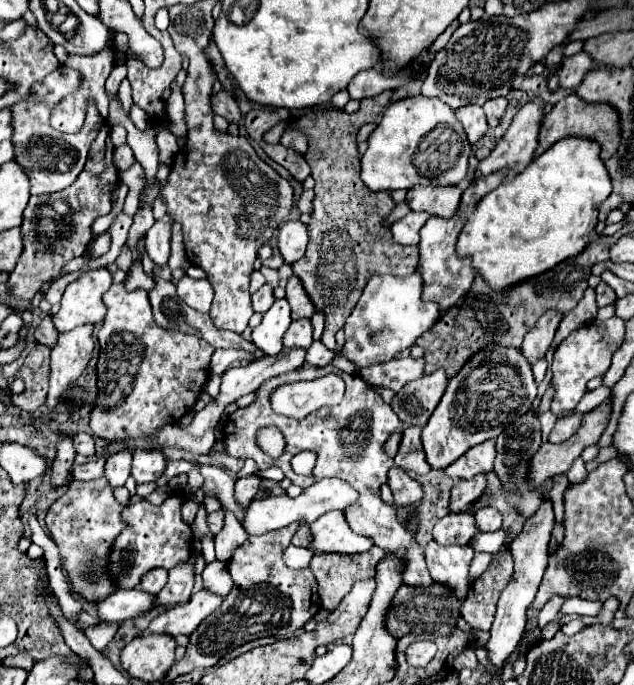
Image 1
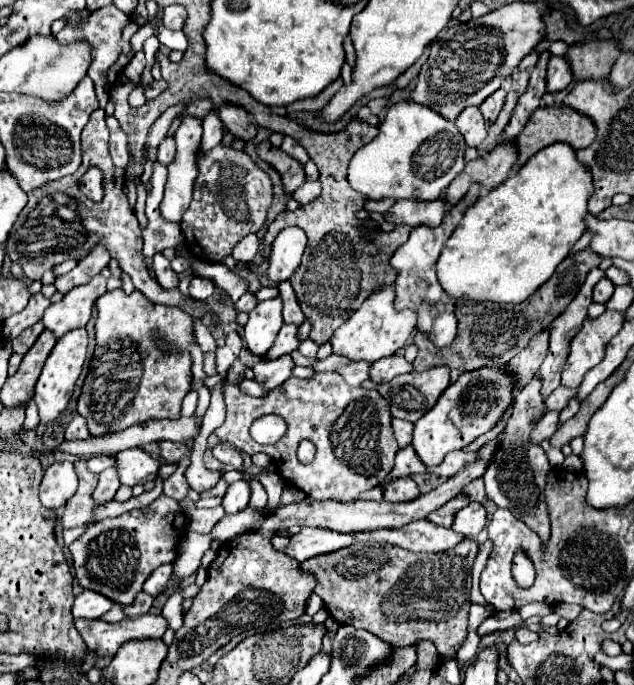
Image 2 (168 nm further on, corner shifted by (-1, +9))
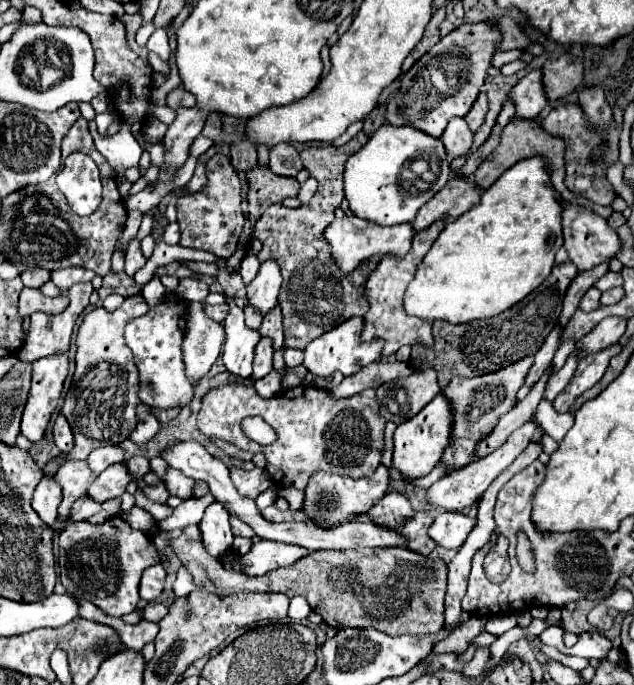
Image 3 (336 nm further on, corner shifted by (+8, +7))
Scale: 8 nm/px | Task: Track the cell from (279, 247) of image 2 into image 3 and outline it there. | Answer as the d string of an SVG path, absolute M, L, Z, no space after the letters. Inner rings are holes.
M263 262L259 274L247 284L247 304L257 312L267 314L277 306L277 294L281 288L281 272L275 262Z

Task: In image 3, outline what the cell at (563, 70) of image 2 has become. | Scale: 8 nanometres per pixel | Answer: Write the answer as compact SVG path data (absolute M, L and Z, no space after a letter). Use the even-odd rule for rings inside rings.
M533 70L525 78L521 78L507 98L515 104L517 118L535 120L547 104L543 82L541 82L541 70Z

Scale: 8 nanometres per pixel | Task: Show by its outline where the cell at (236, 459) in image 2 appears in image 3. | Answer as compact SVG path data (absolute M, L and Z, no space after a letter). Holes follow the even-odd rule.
M231 468L231 478L235 480L239 494L243 494L245 498L251 498L251 500L255 500L261 492L265 492L273 484L271 474L267 474L267 470L263 470L263 468L253 468L251 472Z

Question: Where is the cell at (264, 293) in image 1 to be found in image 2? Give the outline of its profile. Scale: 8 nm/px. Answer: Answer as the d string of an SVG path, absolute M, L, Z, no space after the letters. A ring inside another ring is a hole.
M246 292L246 294L234 304L234 308L236 308L238 312L252 312L252 308L256 308L256 304L258 304L256 294L254 294L254 292Z

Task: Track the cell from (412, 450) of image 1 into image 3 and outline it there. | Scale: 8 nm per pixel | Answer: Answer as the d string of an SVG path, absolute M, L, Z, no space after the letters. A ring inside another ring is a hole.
M379 466L371 476L367 478L351 478L351 476L341 476L341 474L331 474L331 472L315 472L311 476L311 482L305 486L305 498L303 498L303 512L309 522L323 526L323 528L333 528L341 526L343 522L349 522L349 518L367 514L369 508L387 494L389 490L389 470L385 466Z

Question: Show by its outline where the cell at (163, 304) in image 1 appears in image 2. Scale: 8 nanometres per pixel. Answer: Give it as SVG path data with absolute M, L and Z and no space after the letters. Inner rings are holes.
M100 108L92 112L90 122L84 126L82 132L82 164L80 170L72 176L48 182L32 192L28 192L28 204L20 212L10 238L6 242L6 252L12 258L12 262L20 264L26 272L26 266L30 268L52 268L62 264L64 260L76 258L80 260L86 256L96 244L104 244L112 258L118 258L122 270L130 274L134 288L140 290L148 300L164 306L186 306L194 308L198 316L210 316L212 310L208 304L200 300L192 300L180 292L180 288L166 290L158 284L158 280L152 276L150 268L144 262L142 254L142 240L140 240L140 228L138 220L134 216L134 210L128 206L128 200L122 192L122 180L116 176L116 166L112 164L110 150L108 150L108 128L106 128L106 112ZM92 166L98 166L104 176L104 198L100 202L88 200L78 186L78 178Z

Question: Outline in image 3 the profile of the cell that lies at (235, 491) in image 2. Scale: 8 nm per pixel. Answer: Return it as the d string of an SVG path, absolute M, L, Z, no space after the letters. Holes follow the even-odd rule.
M213 502L205 510L203 520L199 522L199 530L201 530L203 546L207 546L209 554L215 560L223 558L223 554L227 550L231 550L233 534L231 534L231 526L229 526L229 514L219 502Z

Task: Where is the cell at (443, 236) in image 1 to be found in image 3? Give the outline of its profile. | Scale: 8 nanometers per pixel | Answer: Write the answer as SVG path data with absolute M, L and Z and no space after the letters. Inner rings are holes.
M447 218L445 220L437 220L433 222L429 228L417 232L413 236L413 242L411 242L411 250L405 254L403 260L395 260L393 256L385 256L381 258L381 262L377 264L377 268L373 270L373 274L367 278L365 282L365 292L363 296L367 298L369 302L369 312L363 316L365 320L365 326L363 326L363 332L361 332L361 338L363 342L369 342L369 340L383 340L385 346L381 350L381 356L389 356L389 354L395 354L397 348L401 348L403 344L423 344L423 346L431 346L433 344L433 336L431 336L431 322L425 322L421 318L413 318L413 316L407 316L405 310L403 310L403 294L405 294L405 288L409 286L409 282L413 280L413 274L419 266L419 262L423 260L423 254L427 254L427 250L431 248L431 244L435 242L435 238L439 236L439 232L443 230L443 226L447 224Z

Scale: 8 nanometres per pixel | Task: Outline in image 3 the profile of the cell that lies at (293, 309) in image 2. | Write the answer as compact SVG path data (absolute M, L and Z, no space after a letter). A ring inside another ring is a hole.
M277 306L269 314L263 316L263 322L259 328L261 336L267 336L273 340L273 350L279 350L283 346L283 322L281 320L283 320L283 316L281 316L281 310Z

